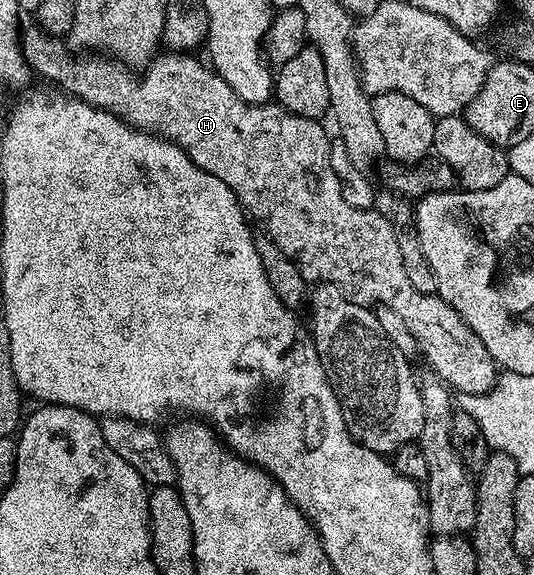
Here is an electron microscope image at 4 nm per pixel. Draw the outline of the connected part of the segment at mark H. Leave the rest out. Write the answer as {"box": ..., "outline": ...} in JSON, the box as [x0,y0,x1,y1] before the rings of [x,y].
{"box":[21,27,499,394],"outline":[[[39,27],[32,28],[27,31],[24,30],[21,33],[21,50],[30,70],[36,76],[38,73],[39,76],[46,77],[49,81],[54,81],[57,84],[54,86],[60,87],[66,94],[75,96],[80,101],[86,101],[86,103],[93,105],[97,109],[106,109],[108,113],[114,113],[116,117],[120,117],[121,120],[133,126],[134,129],[144,129],[146,133],[162,137],[164,141],[172,141],[173,144],[179,146],[203,171],[215,175],[215,179],[223,179],[223,183],[227,183],[229,190],[237,196],[237,201],[241,204],[242,210],[254,222],[257,220],[261,224],[260,228],[268,233],[269,238],[277,244],[279,251],[283,251],[283,255],[287,255],[299,266],[302,275],[305,276],[306,282],[321,282],[337,285],[348,296],[352,297],[353,300],[361,302],[366,307],[372,306],[374,304],[372,301],[377,301],[376,303],[391,307],[391,311],[397,312],[403,318],[403,323],[407,323],[411,335],[417,340],[417,348],[420,356],[422,358],[425,356],[429,360],[429,365],[433,368],[430,370],[436,376],[440,377],[449,386],[450,390],[456,391],[458,394],[486,393],[493,388],[499,376],[499,366],[493,360],[491,351],[487,351],[487,347],[483,347],[483,341],[479,339],[479,335],[475,335],[475,331],[471,331],[471,327],[467,327],[465,320],[442,297],[437,296],[436,293],[420,293],[419,291],[415,291],[415,287],[411,287],[411,279],[407,279],[407,271],[403,271],[403,258],[399,256],[397,232],[393,229],[392,220],[388,216],[385,218],[383,214],[377,213],[378,210],[376,208],[360,209],[359,207],[351,207],[351,203],[347,203],[347,199],[343,199],[343,195],[341,194],[341,181],[335,175],[335,171],[331,167],[331,159],[329,158],[331,137],[325,134],[325,129],[321,126],[322,122],[320,120],[288,113],[283,106],[276,103],[248,105],[243,99],[239,99],[239,95],[235,95],[235,91],[231,91],[231,87],[227,87],[227,83],[218,73],[214,73],[208,64],[202,63],[200,65],[193,58],[193,55],[188,55],[183,51],[158,52],[153,60],[144,66],[142,73],[145,74],[142,77],[136,77],[133,74],[136,72],[130,71],[116,59],[110,59],[105,55],[78,55],[62,38],[50,37],[49,34],[45,33]]]}

